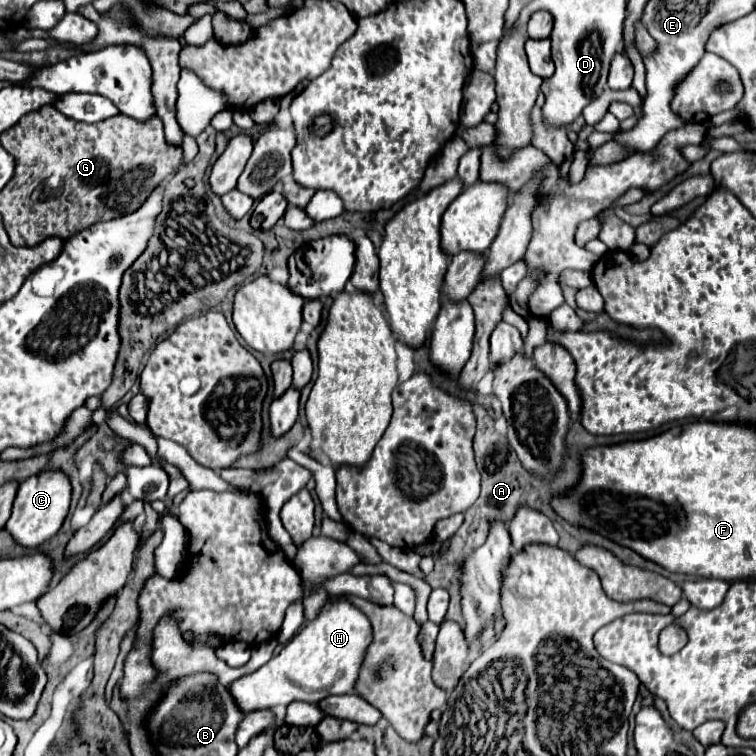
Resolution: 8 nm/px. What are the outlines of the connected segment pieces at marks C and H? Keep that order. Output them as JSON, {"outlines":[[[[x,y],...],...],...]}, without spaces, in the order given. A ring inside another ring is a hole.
{"outlines":[[[[45,468],[45,470],[41,470],[41,474],[37,474],[37,476],[33,474],[31,478],[27,478],[27,482],[21,482],[21,486],[19,486],[17,498],[13,502],[11,518],[5,524],[7,532],[15,538],[17,544],[21,544],[25,548],[35,548],[41,542],[49,540],[61,528],[61,524],[69,512],[71,492],[73,492],[71,480],[61,470]]],[[[345,594],[329,596],[315,620],[303,626],[267,664],[235,680],[229,686],[229,694],[243,714],[271,708],[283,722],[289,702],[301,700],[317,704],[331,694],[355,692],[355,678],[359,678],[359,666],[363,664],[363,654],[367,654],[371,638],[373,630],[369,618],[353,606]]]]}

